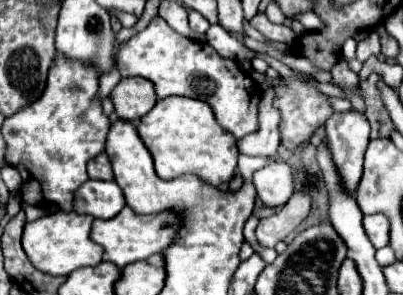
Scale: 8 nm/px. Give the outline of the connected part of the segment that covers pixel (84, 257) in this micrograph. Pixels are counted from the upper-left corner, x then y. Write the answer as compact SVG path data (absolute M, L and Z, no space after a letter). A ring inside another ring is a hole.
M56 211L48 213L36 221L24 225L22 249L26 251L30 263L48 275L70 275L80 267L94 267L102 261L102 249L90 241L90 227L94 217L78 215L74 211Z

